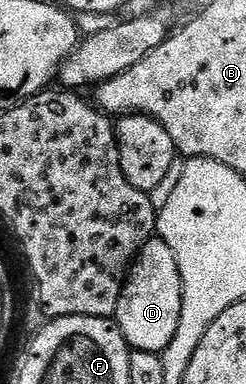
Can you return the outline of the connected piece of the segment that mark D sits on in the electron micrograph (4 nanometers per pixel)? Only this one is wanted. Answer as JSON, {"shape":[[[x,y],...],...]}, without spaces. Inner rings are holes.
{"shape":[[[159,238],[148,240],[129,270],[129,279],[125,281],[119,298],[115,323],[130,349],[161,354],[171,338],[175,338],[175,330],[179,330],[179,314],[182,310],[183,286],[179,262],[175,260],[175,254],[167,242]]]}

